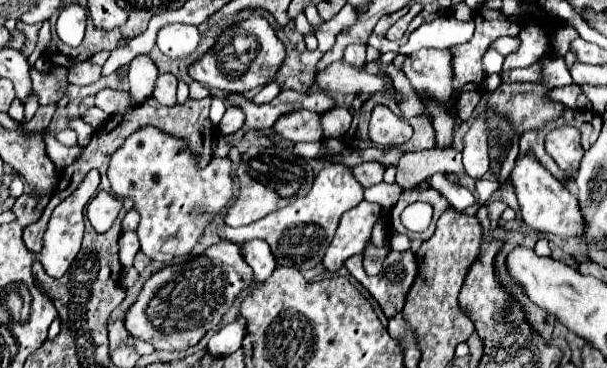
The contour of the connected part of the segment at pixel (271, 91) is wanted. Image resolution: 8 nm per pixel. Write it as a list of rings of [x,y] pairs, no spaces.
[[[274,81],[274,83],[270,83],[268,87],[264,87],[256,97],[252,97],[252,103],[268,103],[268,101],[272,101],[278,93],[280,93],[280,89],[278,89],[278,83]]]

